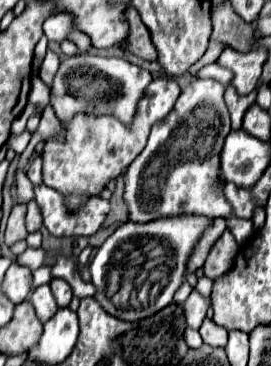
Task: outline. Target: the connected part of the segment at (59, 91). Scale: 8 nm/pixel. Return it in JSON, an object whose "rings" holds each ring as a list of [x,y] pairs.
{"rings":[[[71,56],[59,64],[59,70],[51,84],[51,108],[61,120],[71,120],[77,112],[89,114],[113,114],[123,124],[131,124],[135,116],[137,102],[151,82],[149,70],[129,64],[123,58],[103,58],[103,56]]]}

